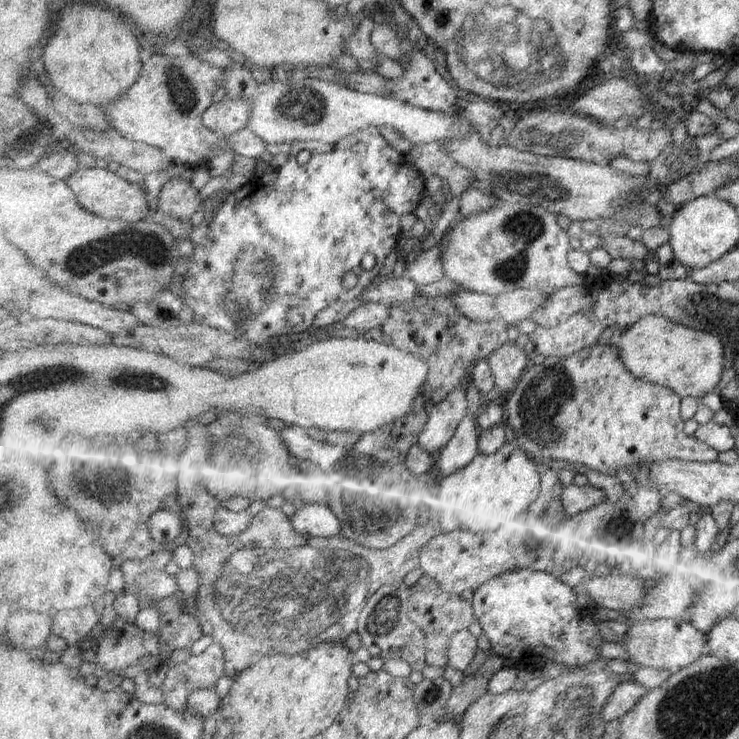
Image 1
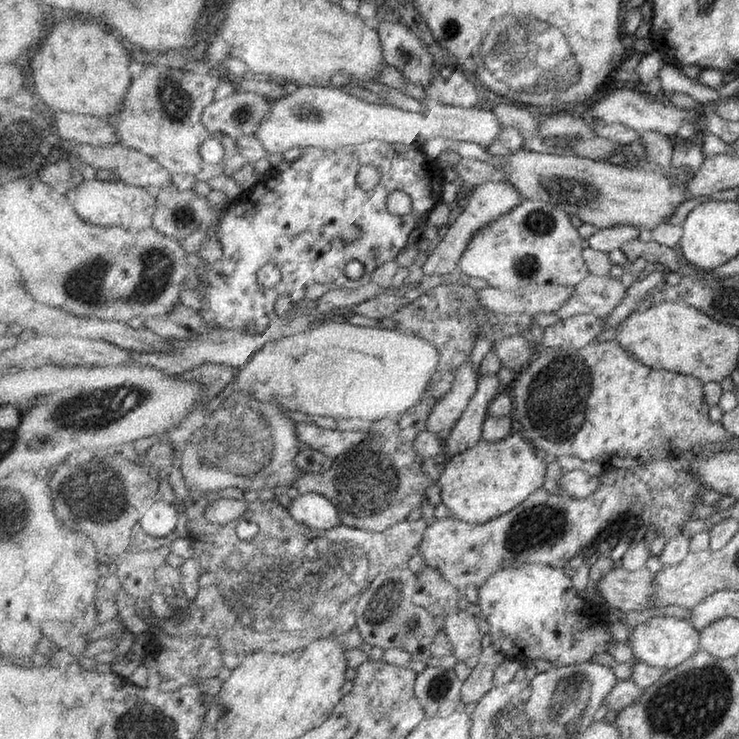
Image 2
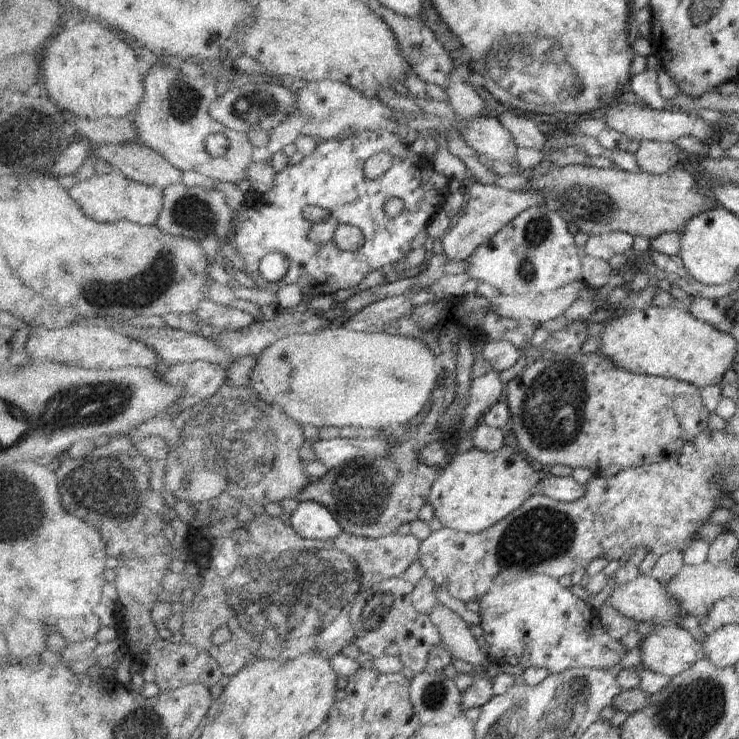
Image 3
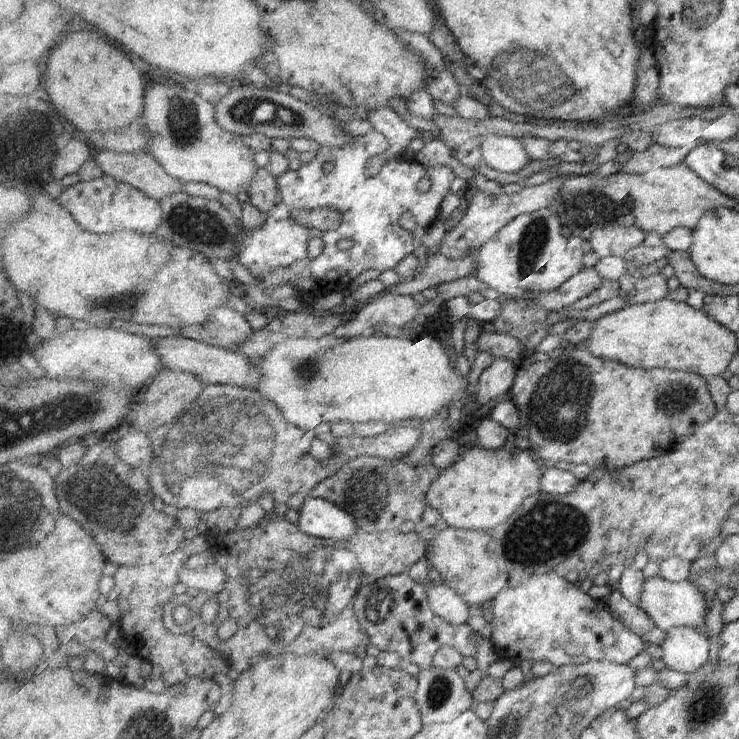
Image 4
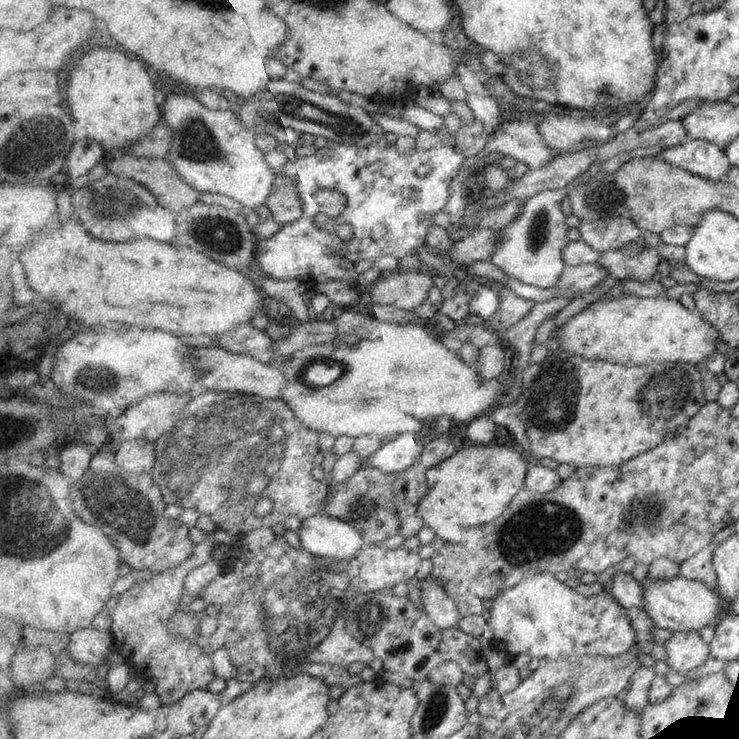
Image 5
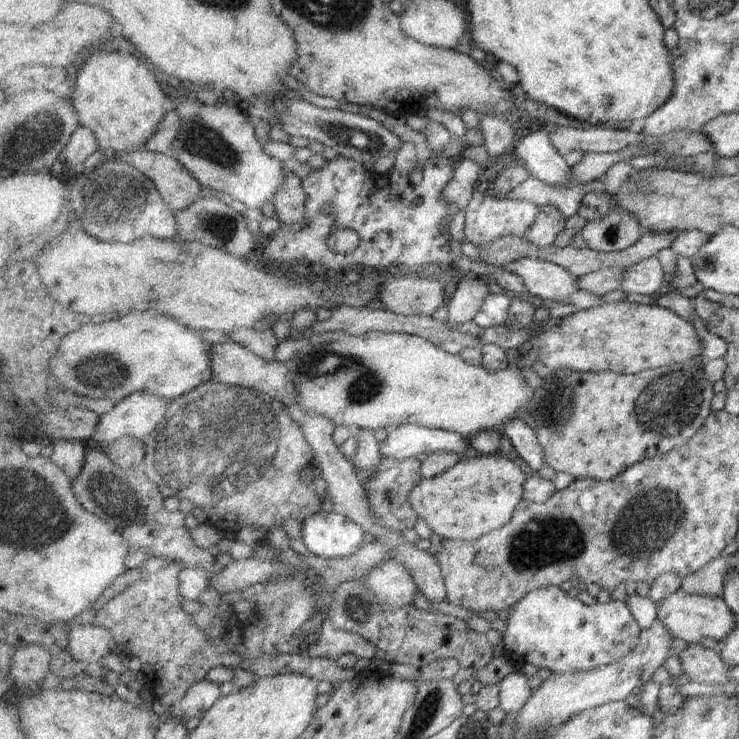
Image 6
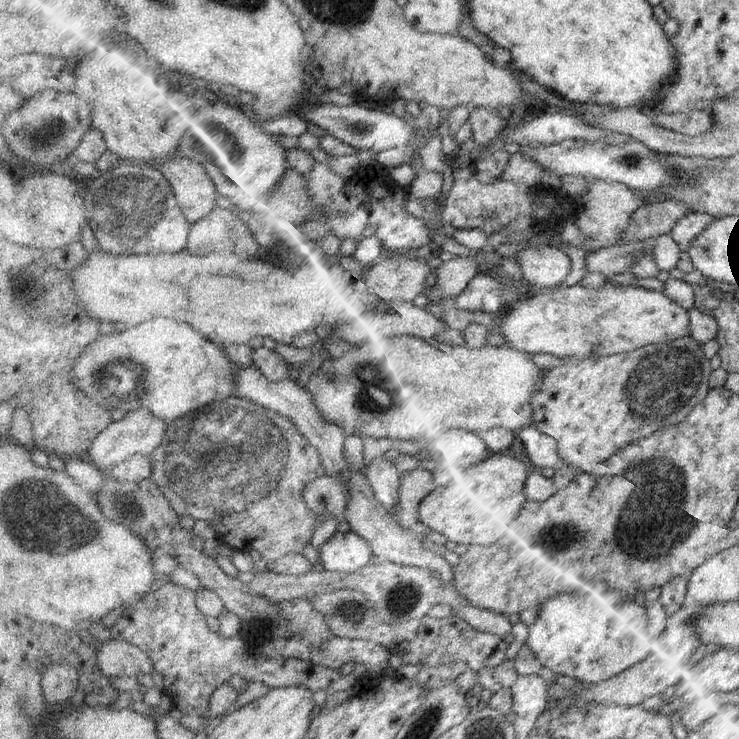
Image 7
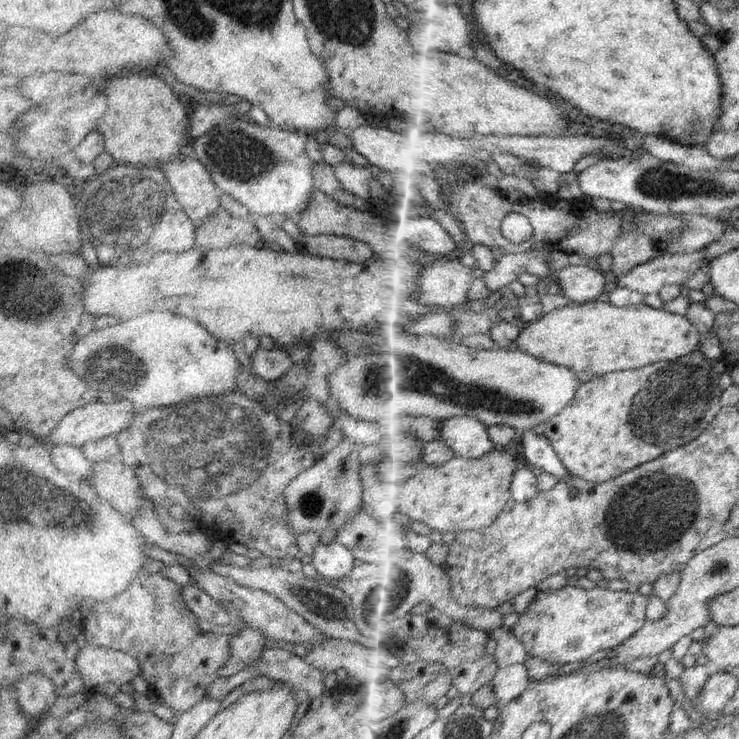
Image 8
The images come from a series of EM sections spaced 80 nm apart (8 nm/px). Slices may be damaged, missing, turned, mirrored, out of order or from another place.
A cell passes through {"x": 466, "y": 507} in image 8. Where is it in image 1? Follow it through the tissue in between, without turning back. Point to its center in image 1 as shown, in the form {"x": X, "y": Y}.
{"x": 493, "y": 491}

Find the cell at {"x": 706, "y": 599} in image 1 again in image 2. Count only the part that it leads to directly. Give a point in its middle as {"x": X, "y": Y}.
{"x": 729, "y": 604}

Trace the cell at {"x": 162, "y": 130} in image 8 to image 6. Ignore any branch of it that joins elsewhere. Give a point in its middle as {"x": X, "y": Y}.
{"x": 118, "y": 98}

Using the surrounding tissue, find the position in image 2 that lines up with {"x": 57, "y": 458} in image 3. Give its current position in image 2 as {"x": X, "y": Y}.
{"x": 52, "y": 465}

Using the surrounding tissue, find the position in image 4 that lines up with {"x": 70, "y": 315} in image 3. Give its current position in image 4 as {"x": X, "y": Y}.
{"x": 64, "y": 320}

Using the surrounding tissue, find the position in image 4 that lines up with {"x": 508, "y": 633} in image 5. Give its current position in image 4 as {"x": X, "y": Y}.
{"x": 518, "y": 637}

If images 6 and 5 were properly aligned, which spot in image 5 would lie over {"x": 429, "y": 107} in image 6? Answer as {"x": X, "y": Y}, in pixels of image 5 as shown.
{"x": 425, "y": 98}

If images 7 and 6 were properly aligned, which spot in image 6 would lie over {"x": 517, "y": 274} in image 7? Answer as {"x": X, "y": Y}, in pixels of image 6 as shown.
{"x": 532, "y": 291}

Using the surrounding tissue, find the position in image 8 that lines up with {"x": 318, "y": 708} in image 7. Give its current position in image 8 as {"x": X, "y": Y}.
{"x": 309, "y": 705}

